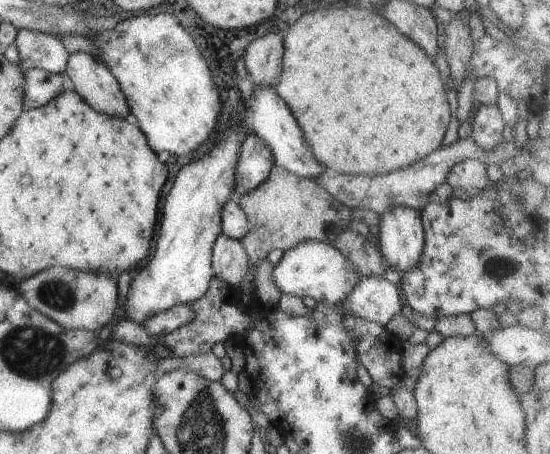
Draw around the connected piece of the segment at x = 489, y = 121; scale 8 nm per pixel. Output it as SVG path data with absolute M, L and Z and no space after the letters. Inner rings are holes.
M495 104L480 105L474 113L470 137L483 149L492 150L496 145L502 144L503 127L505 127L500 109Z

